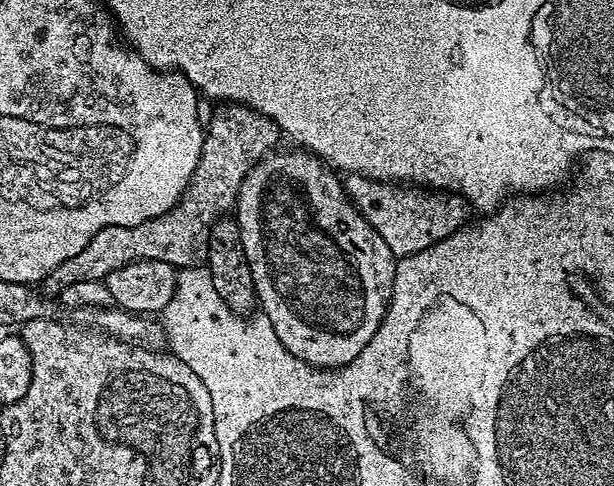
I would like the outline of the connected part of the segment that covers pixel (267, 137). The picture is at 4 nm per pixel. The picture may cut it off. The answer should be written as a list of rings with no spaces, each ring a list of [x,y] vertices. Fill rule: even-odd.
[[[221,104],[216,109],[217,111],[207,118],[207,125],[204,127],[205,139],[203,148],[199,152],[199,162],[195,164],[195,172],[181,194],[181,199],[167,212],[143,220],[143,224],[99,228],[99,232],[95,232],[95,236],[91,236],[91,240],[87,240],[83,252],[75,252],[75,256],[71,256],[71,260],[63,260],[63,264],[59,264],[59,268],[55,268],[45,277],[43,290],[46,295],[59,296],[63,292],[63,288],[69,288],[71,284],[83,284],[83,280],[104,282],[106,276],[115,268],[123,268],[127,264],[139,260],[163,260],[163,264],[171,264],[178,268],[200,266],[206,261],[209,253],[209,233],[215,220],[228,215],[236,207],[237,193],[247,172],[276,147],[273,145],[276,144],[277,138],[279,139],[276,124],[270,118],[266,118],[264,114],[255,113],[250,106]]]

